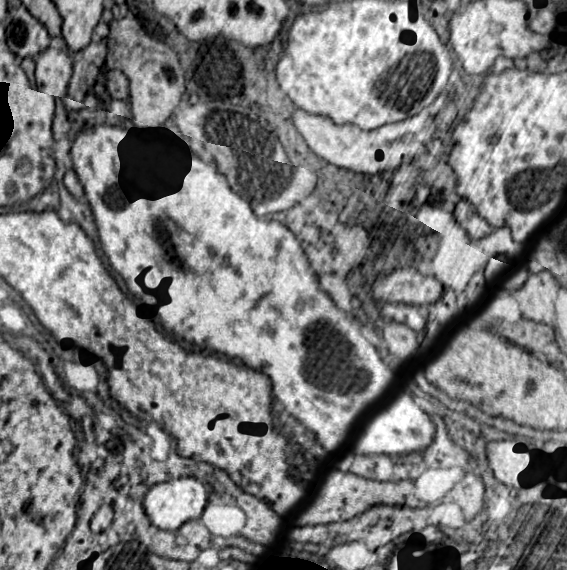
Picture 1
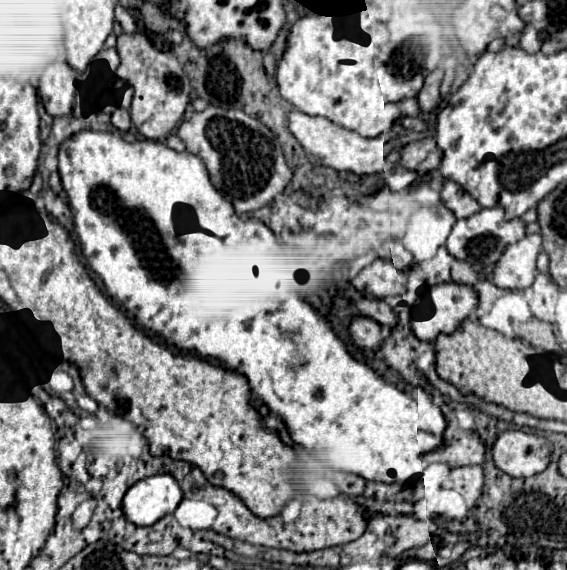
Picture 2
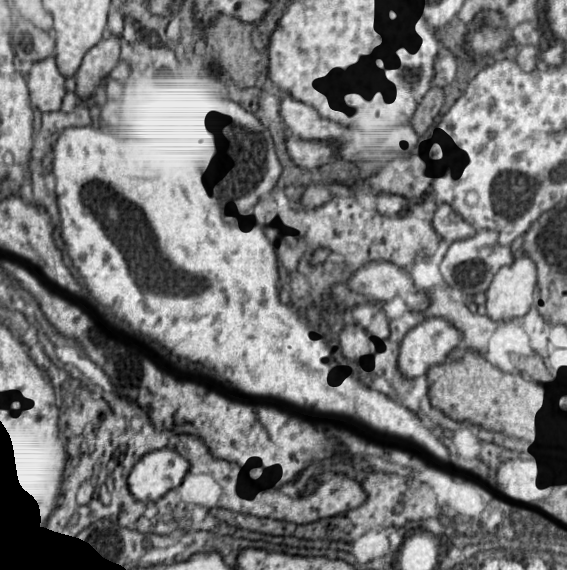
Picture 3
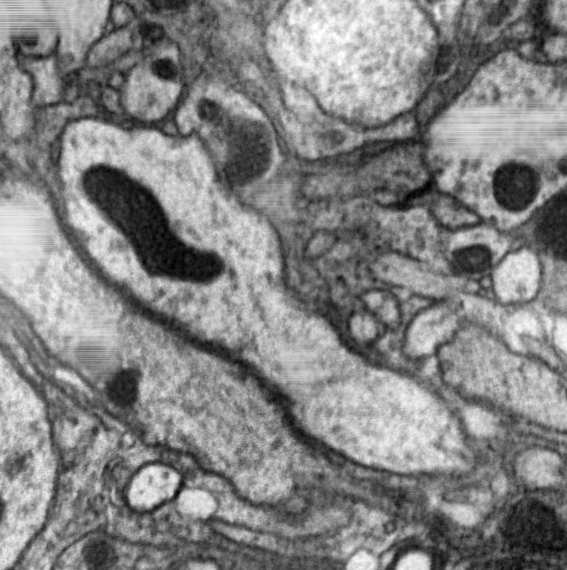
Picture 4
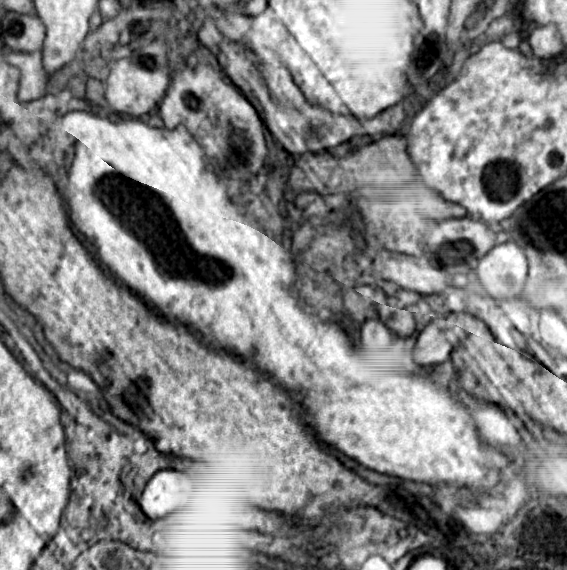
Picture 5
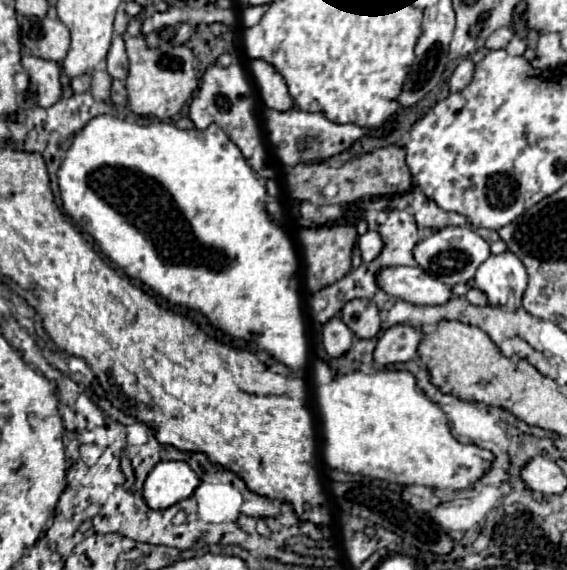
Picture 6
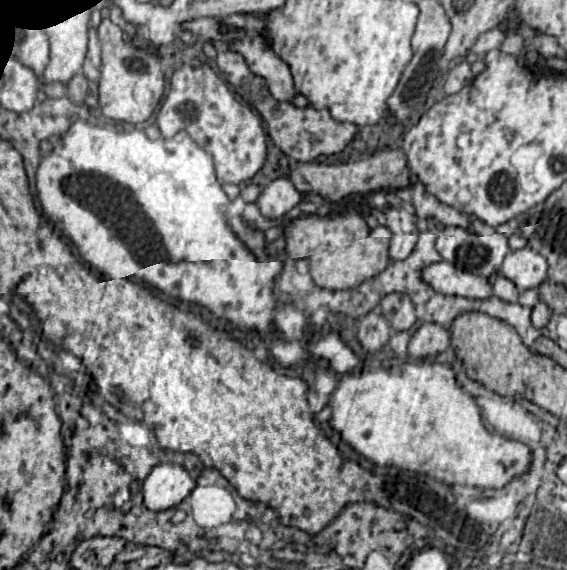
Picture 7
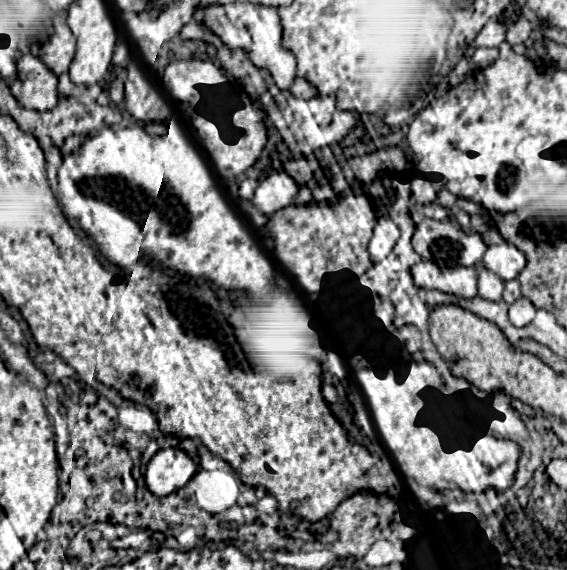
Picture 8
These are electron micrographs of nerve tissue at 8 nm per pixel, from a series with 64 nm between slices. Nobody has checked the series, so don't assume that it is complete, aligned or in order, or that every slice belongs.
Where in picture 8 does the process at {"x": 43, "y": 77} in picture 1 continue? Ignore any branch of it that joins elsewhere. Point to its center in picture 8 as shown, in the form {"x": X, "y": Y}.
{"x": 36, "y": 87}

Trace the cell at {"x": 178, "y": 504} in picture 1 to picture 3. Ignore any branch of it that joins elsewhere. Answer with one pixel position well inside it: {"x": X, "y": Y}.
{"x": 159, "y": 473}

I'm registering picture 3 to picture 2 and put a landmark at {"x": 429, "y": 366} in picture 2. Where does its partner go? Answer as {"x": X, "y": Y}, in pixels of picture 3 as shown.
{"x": 421, "y": 401}

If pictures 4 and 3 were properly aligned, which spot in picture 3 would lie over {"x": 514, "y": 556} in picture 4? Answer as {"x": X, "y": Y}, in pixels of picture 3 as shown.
{"x": 518, "y": 547}

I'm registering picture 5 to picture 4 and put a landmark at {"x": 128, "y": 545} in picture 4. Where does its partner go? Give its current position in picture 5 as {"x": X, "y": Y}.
{"x": 141, "y": 551}

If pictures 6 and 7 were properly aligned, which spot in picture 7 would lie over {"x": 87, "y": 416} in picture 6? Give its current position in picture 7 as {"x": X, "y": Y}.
{"x": 85, "y": 417}

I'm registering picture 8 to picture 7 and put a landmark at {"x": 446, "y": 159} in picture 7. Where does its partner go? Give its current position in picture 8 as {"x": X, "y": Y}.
{"x": 450, "y": 151}

